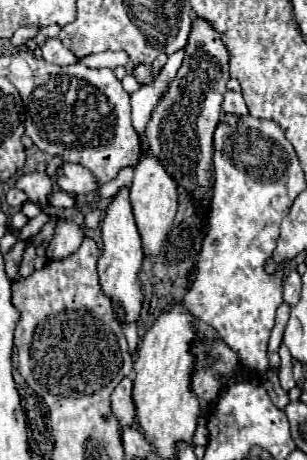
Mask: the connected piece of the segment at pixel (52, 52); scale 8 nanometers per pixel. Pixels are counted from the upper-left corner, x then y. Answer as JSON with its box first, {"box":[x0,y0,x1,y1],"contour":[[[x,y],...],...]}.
{"box":[42,38,78,66],"contour":[[[46,38],[44,40],[44,44],[42,44],[42,58],[52,62],[52,64],[60,64],[60,66],[78,62],[76,56],[70,50],[66,50],[58,38]]]}

